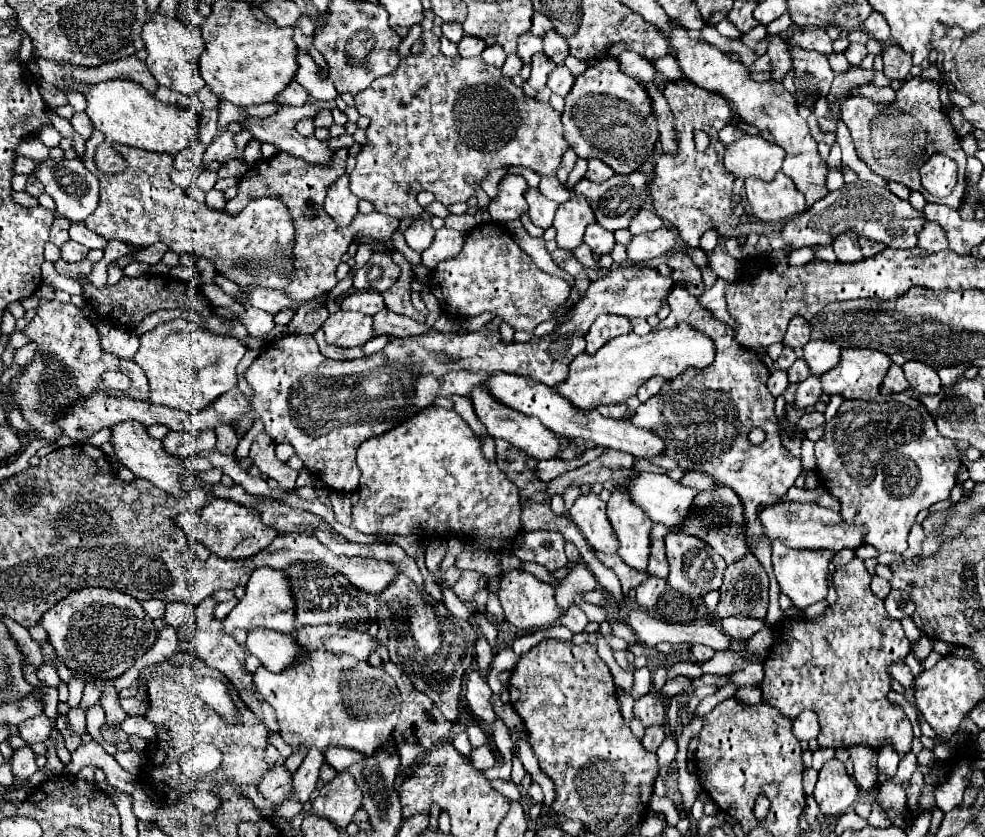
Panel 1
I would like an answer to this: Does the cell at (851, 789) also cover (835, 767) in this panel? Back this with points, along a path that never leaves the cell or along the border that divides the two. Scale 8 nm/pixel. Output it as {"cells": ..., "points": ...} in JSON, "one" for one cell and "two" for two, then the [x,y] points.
{"cells":"one","points":[[838,780]]}

